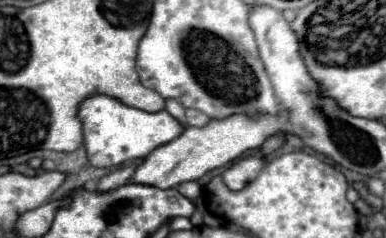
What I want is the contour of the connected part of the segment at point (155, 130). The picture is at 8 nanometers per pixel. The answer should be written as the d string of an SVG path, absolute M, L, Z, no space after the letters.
M95 95L91 99L85 99L79 107L79 117L83 123L85 149L87 149L89 163L95 167L105 167L105 169L117 167L125 161L147 157L153 149L173 141L175 137L183 133L183 125L167 111L147 113L135 107L123 105L121 101L107 95Z

